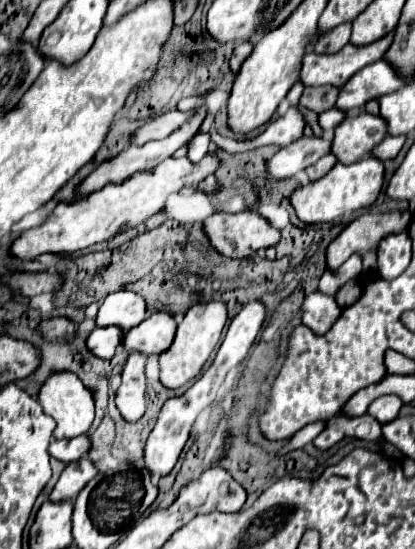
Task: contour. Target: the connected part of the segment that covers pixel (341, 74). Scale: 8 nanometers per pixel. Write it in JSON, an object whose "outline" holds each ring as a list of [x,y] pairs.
{"outline":[[[393,33],[375,41],[375,45],[373,43],[367,47],[345,45],[335,55],[309,53],[301,61],[299,81],[305,87],[321,87],[321,85],[341,87],[359,69],[363,69],[369,63],[379,61],[381,55],[385,53],[387,45],[391,45],[391,39],[393,39]]]}

